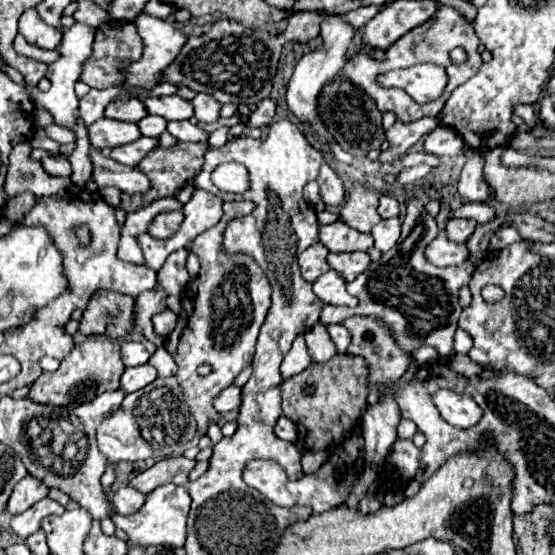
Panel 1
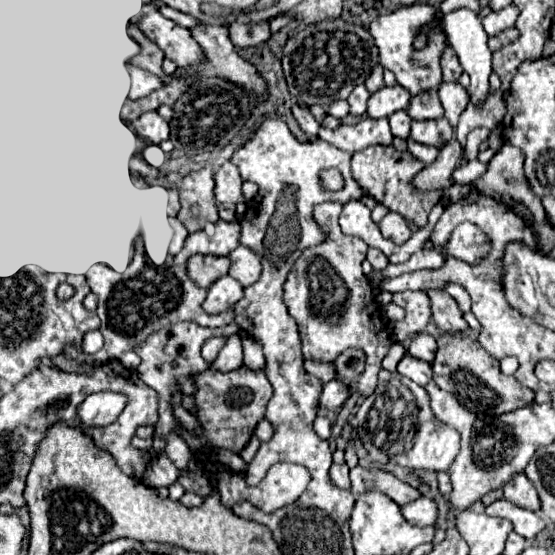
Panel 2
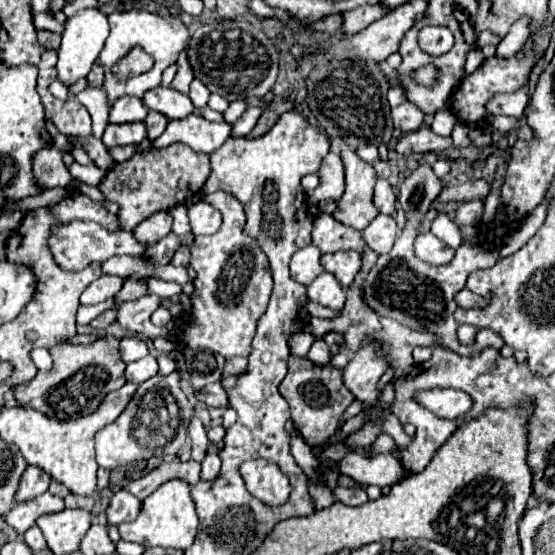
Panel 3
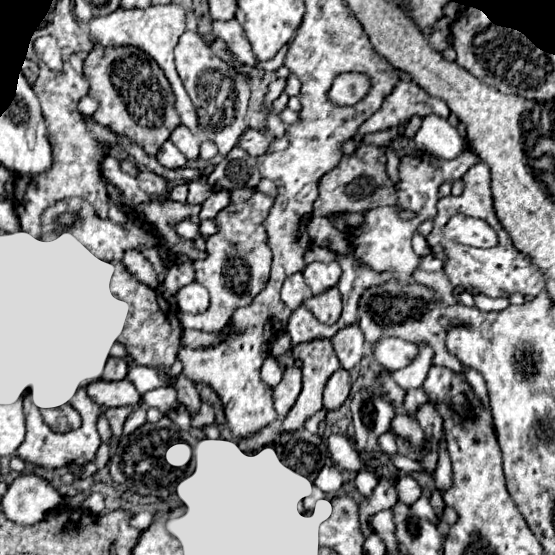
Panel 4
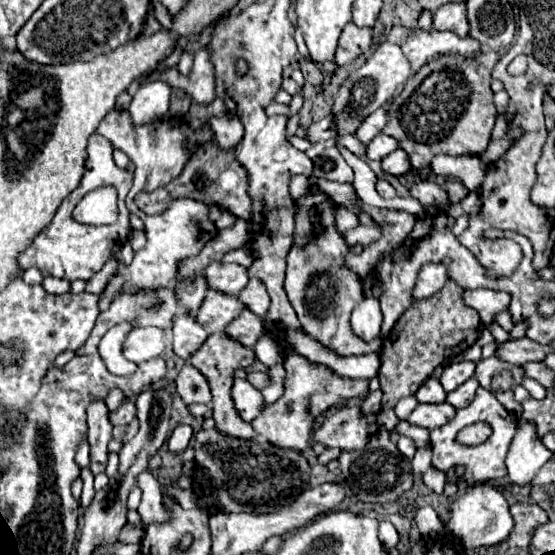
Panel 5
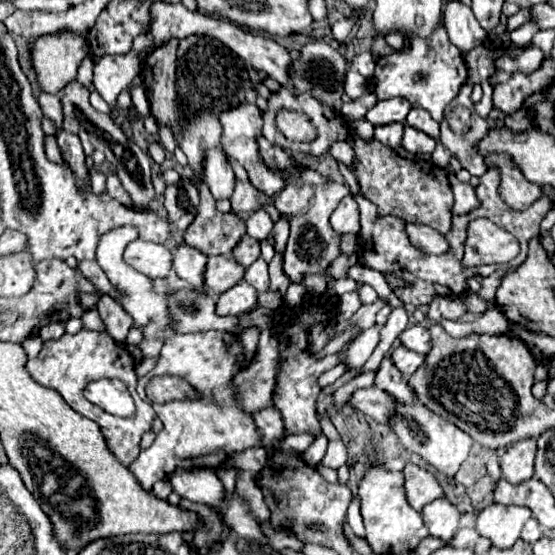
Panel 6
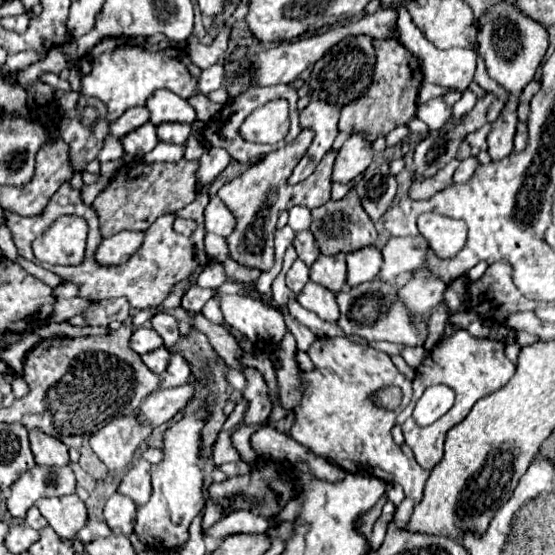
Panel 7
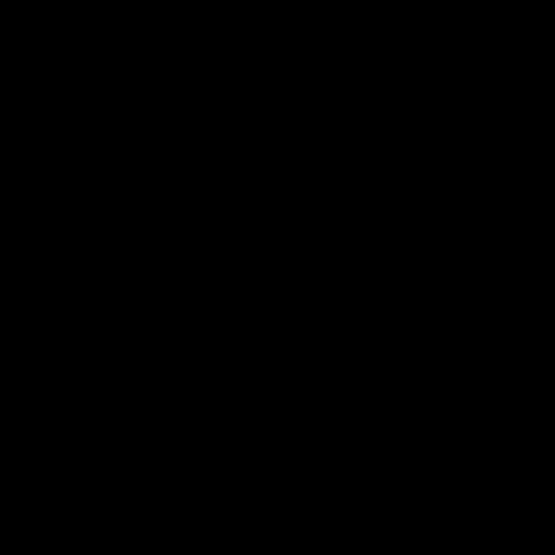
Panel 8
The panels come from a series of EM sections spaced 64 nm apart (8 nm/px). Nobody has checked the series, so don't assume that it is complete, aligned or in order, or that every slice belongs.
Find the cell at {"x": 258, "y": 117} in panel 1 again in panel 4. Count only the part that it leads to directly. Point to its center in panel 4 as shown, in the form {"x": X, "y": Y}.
{"x": 190, "y": 397}

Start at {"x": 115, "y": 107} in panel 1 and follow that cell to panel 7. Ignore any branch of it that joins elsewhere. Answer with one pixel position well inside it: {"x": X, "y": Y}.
{"x": 132, "y": 119}

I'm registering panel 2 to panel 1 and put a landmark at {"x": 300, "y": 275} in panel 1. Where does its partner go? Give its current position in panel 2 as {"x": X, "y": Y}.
{"x": 255, "y": 278}

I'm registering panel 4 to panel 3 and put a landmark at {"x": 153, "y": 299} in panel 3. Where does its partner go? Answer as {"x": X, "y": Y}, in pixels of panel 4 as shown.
{"x": 169, "y": 210}

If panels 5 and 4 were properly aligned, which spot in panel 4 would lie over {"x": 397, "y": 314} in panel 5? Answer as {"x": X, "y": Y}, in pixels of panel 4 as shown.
{"x": 164, "y": 293}

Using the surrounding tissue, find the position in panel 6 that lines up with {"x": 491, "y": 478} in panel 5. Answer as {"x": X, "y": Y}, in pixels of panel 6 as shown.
{"x": 428, "y": 25}

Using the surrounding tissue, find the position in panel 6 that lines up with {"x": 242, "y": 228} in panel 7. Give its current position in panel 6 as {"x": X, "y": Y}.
{"x": 319, "y": 227}

